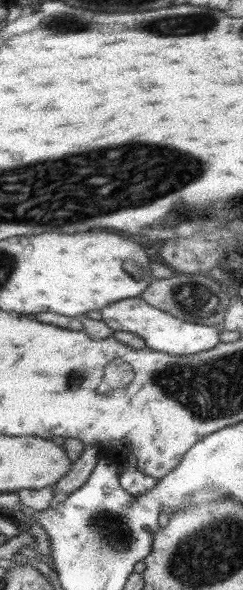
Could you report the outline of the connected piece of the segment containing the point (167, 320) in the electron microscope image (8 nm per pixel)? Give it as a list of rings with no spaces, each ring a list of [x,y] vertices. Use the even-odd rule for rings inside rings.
[[[140,296],[126,298],[101,309],[102,321],[114,331],[125,331],[140,336],[151,350],[169,353],[172,355],[190,355],[212,349],[217,346],[221,329],[185,322],[171,316],[167,311],[159,310],[145,302]]]

